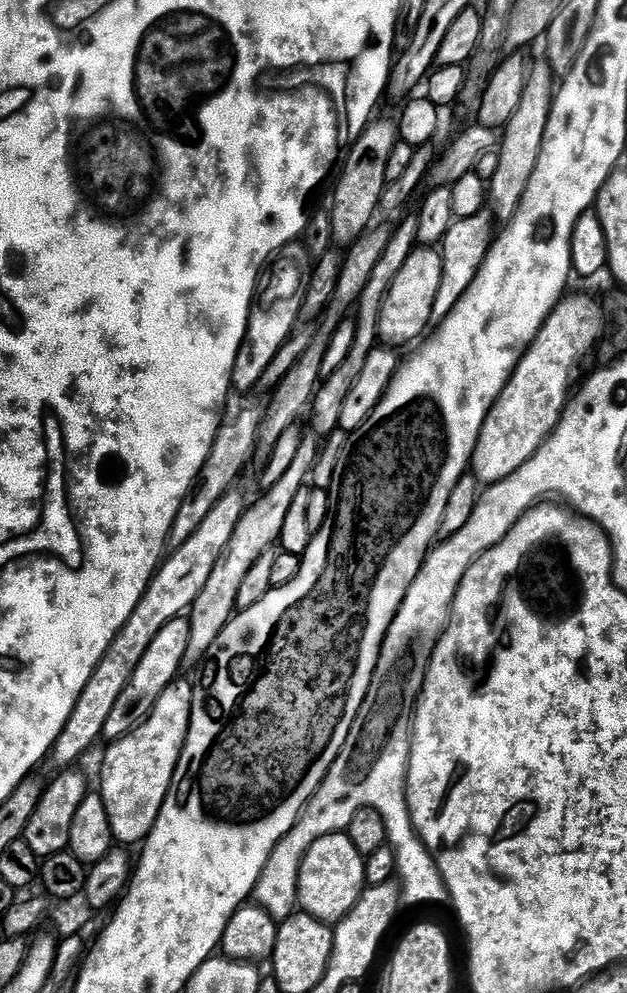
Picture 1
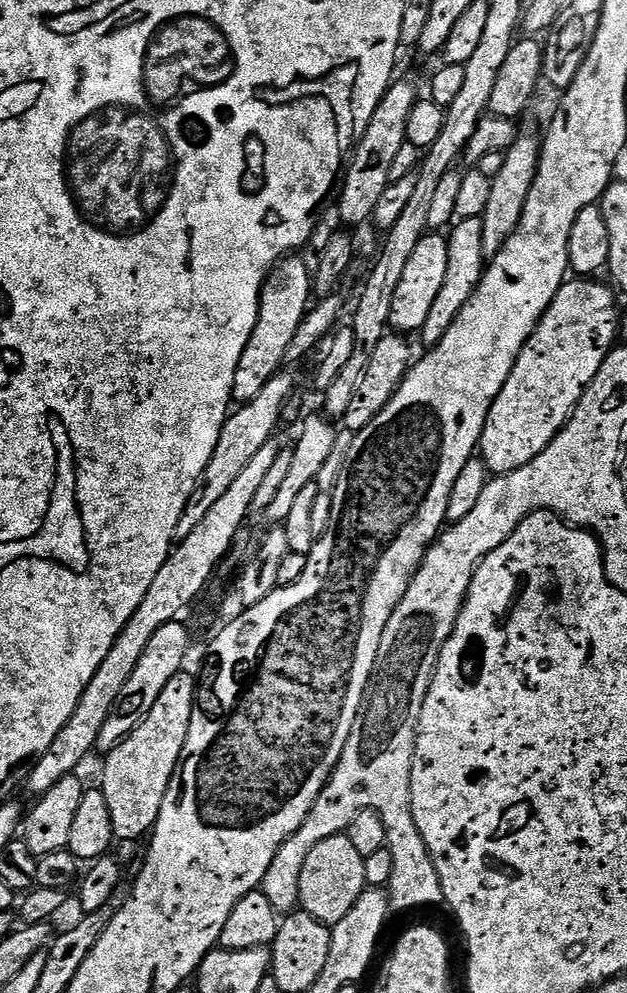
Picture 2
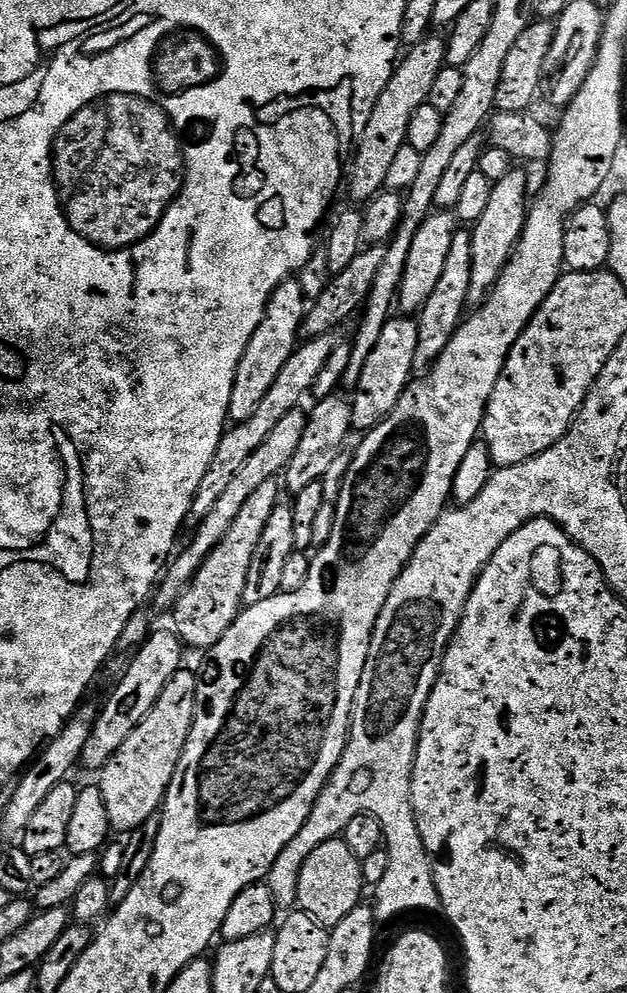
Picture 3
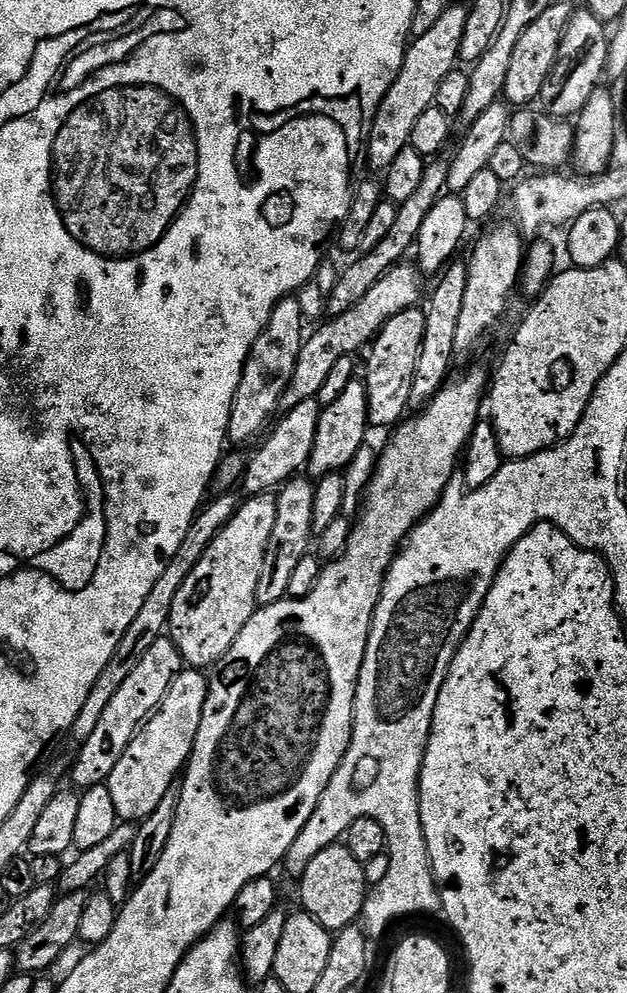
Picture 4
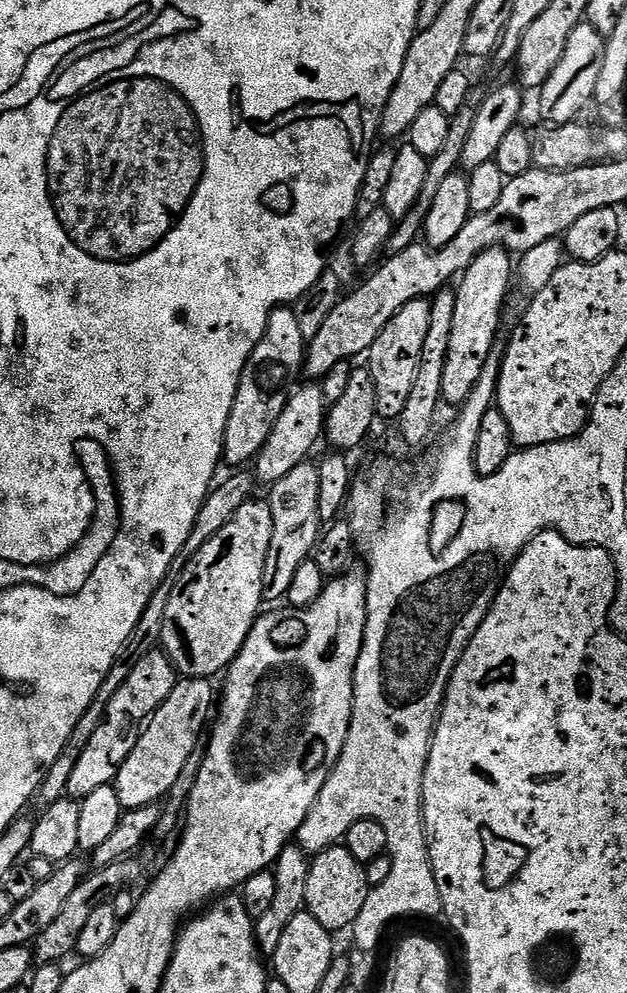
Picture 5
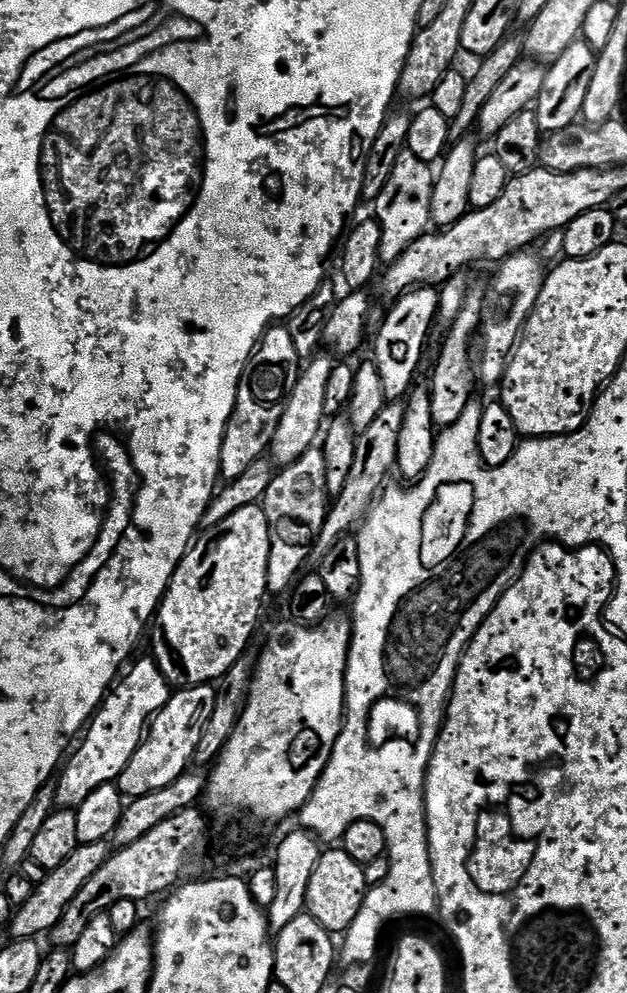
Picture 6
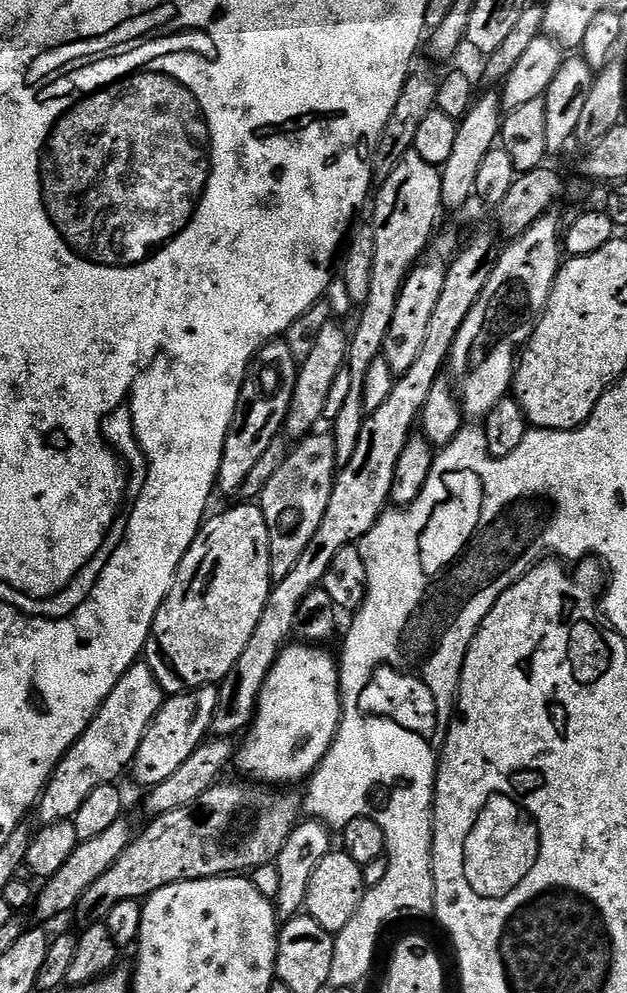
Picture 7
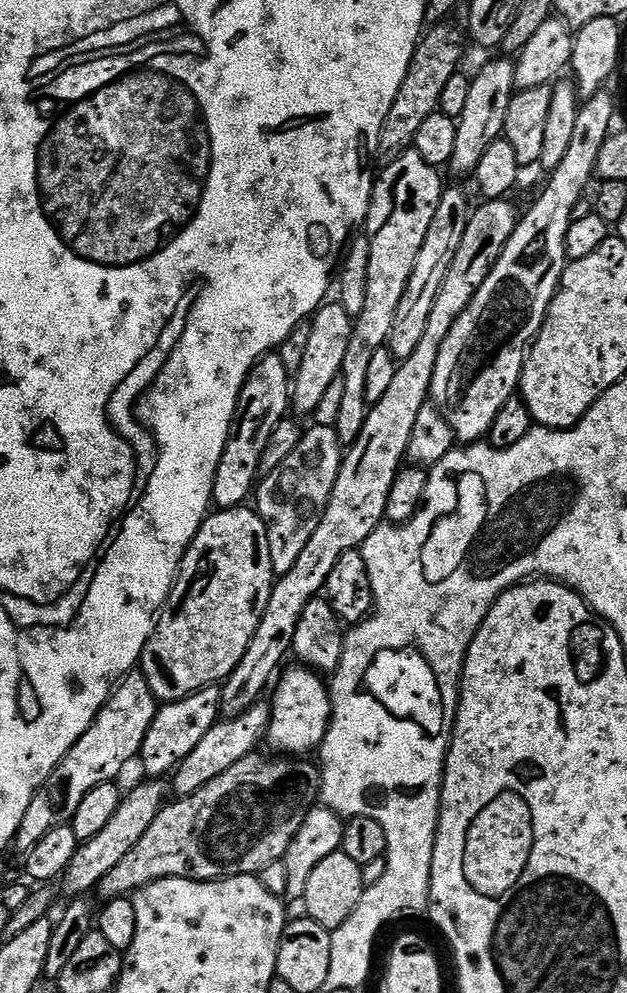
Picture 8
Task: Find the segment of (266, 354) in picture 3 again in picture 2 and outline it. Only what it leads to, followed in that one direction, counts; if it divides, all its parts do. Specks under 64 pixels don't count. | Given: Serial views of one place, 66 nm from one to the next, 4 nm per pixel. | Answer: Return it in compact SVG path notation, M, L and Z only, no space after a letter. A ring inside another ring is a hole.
M292 254L281 260L268 273L264 289L260 291L260 316L250 334L250 342L246 342L246 350L242 350L242 358L238 358L238 370L234 374L232 398L237 405L248 404L258 398L258 394L262 394L262 386L266 386L266 382L285 363L286 350L294 342L294 333L298 330L301 318L299 311L288 313L288 308L294 307L295 304L300 310L309 307L308 296L310 300L312 292L310 268L298 257L299 255Z

